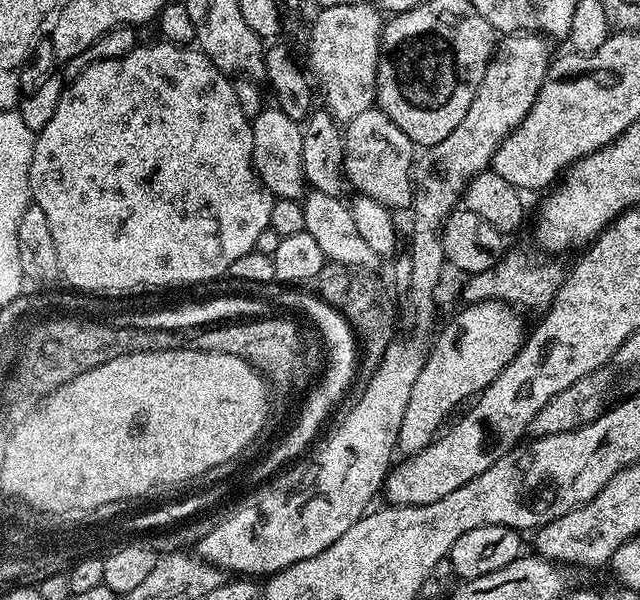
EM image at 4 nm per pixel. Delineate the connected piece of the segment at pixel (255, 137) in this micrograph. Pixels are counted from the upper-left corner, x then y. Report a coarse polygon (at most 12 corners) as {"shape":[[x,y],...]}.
{"shape":[[276,107],[250,126],[262,186],[293,201],[308,184],[303,126]]}

